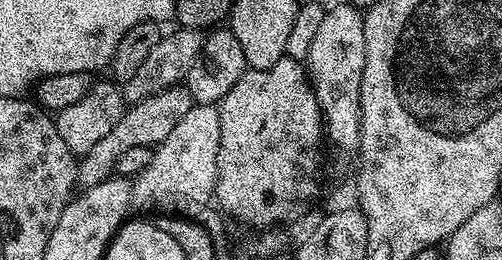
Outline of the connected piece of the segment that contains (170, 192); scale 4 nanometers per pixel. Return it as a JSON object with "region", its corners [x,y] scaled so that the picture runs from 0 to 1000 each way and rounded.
{"region":[[[392,396],[347,481],[339,527],[303,588],[299,635],[263,688],[263,796],[295,796],[317,765],[376,765],[406,788],[424,762],[434,665],[434,573],[442,527],[436,408]]]}

